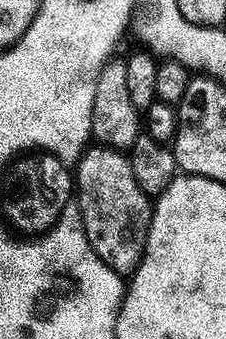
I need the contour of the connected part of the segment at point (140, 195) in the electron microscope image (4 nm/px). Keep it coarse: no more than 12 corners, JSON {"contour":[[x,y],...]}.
{"contour":[[91,145],[76,162],[88,240],[133,274],[152,198],[129,157]]}

